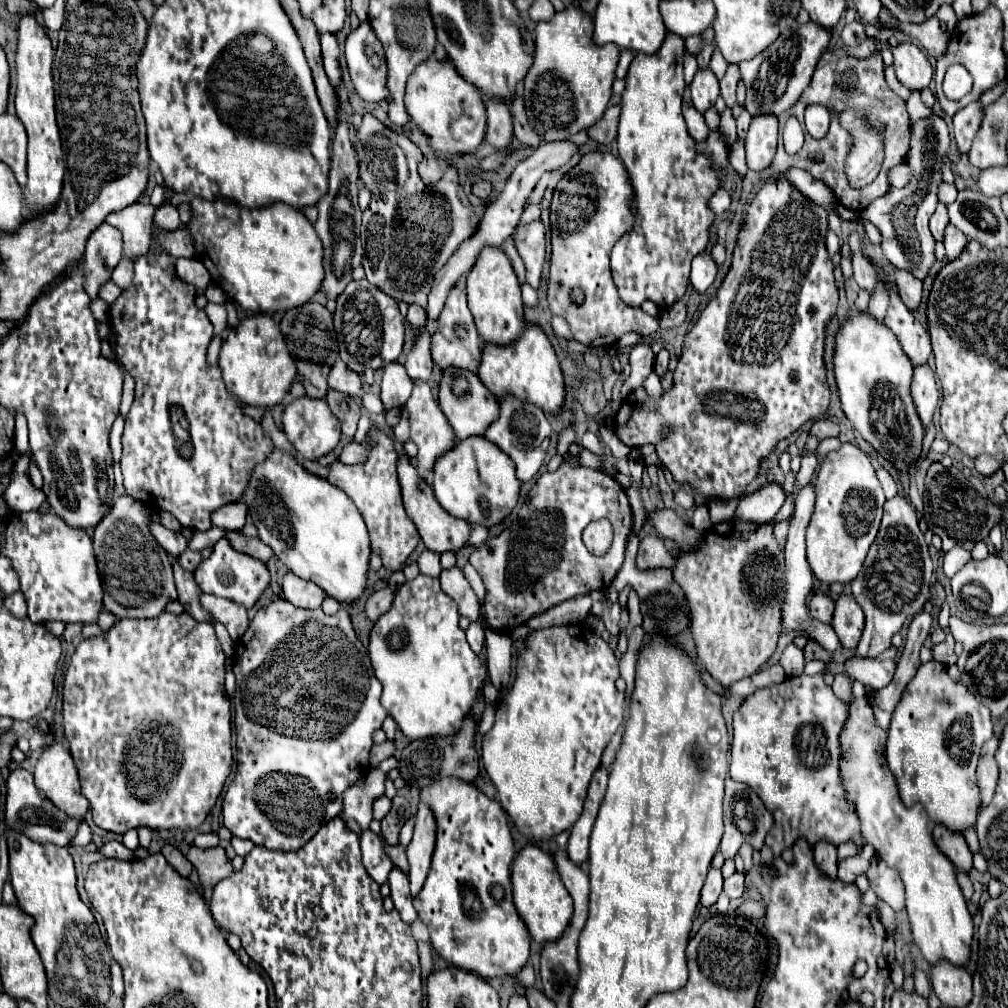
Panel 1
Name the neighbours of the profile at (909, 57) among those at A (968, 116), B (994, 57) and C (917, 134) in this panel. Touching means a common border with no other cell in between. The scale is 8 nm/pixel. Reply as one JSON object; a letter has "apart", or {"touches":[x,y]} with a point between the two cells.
{"A":"apart","B":{"touches":[933,77]},"C":"apart"}

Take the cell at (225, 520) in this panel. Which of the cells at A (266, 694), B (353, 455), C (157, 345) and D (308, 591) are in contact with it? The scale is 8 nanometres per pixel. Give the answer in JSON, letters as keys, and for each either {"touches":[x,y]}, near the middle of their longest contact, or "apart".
{"A":"apart","B":"apart","C":{"touches":[219,508]},"D":"apart"}

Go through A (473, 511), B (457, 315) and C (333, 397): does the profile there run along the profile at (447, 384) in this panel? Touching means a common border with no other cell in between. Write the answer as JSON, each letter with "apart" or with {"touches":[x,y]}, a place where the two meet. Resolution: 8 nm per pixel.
{"A":{"touches":[470,436]},"B":{"touches":[456,368]},"C":"apart"}

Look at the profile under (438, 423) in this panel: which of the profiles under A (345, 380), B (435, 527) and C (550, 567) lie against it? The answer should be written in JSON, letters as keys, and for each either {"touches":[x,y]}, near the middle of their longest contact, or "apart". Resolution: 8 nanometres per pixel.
{"A":"apart","B":{"touches":[418,472]},"C":"apart"}

